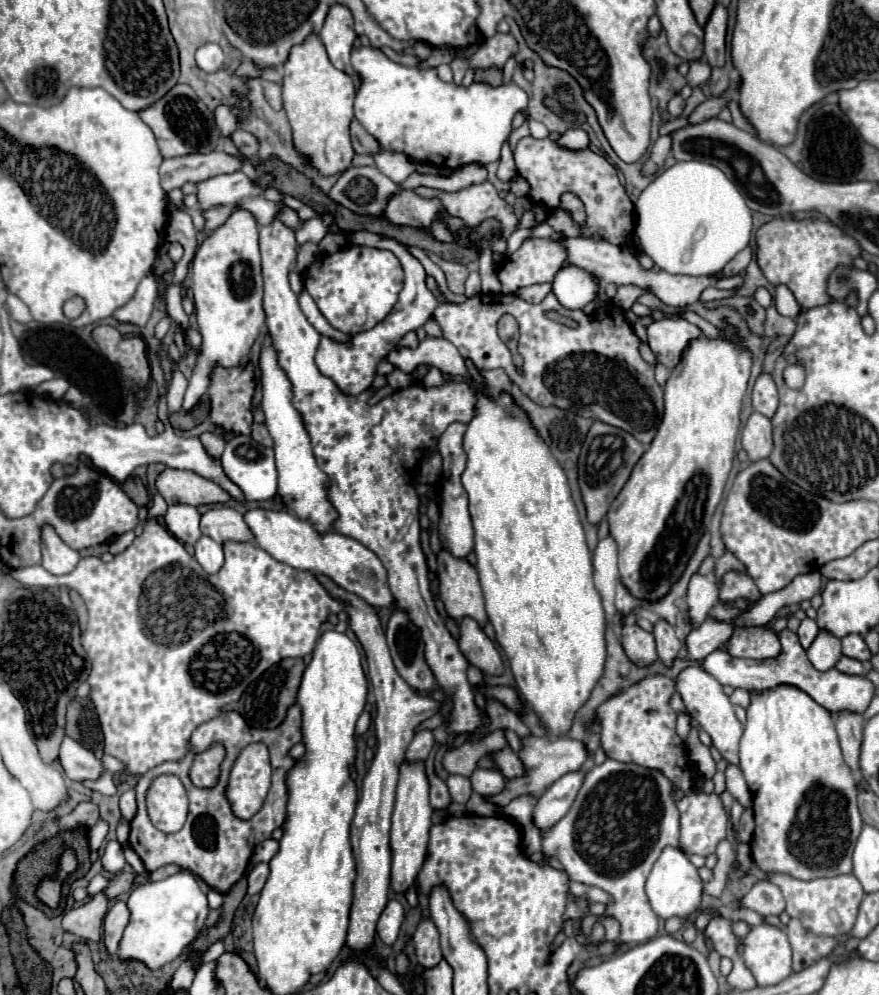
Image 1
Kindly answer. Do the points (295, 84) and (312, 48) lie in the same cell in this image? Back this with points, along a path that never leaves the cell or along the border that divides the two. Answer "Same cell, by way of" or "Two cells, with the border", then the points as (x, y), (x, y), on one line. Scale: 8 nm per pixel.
Same cell, by way of (307, 76)

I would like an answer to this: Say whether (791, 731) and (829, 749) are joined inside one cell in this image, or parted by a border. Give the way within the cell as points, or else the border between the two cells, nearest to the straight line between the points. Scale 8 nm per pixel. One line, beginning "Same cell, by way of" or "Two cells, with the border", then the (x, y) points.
Same cell, by way of (821, 753)

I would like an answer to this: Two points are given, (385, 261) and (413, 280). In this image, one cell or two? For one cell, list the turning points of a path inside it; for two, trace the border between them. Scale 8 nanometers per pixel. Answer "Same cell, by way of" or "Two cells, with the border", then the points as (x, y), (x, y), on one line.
Two cells, with the border (349, 244), (391, 250), (398, 257), (399, 265), (403, 268), (403, 288), (392, 311), (371, 330), (366, 330), (353, 336)

